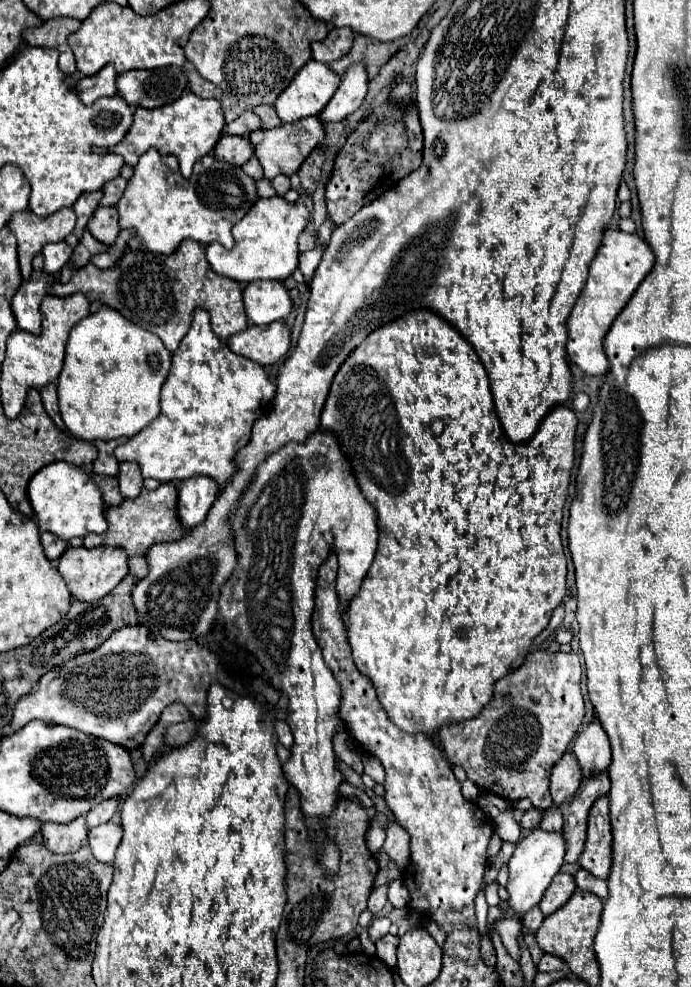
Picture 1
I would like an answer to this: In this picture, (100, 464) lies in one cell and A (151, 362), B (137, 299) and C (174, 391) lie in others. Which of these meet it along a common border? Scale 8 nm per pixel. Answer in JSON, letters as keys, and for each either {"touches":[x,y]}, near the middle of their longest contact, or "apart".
{"A":{"touches":[110,439]},"B":"apart","C":{"touches":[115,448]}}

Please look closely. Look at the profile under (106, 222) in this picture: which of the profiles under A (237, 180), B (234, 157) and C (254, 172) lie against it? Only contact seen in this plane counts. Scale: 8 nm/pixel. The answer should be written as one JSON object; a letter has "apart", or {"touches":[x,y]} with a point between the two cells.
{"A":{"touches":[118,218]},"B":"apart","C":"apart"}

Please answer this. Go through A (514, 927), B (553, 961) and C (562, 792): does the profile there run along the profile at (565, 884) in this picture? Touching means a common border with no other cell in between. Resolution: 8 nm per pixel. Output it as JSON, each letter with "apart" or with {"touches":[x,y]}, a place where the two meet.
{"A":"apart","B":"apart","C":"apart"}

